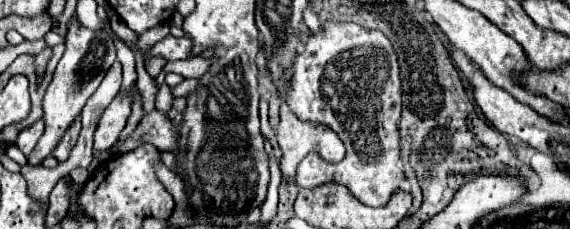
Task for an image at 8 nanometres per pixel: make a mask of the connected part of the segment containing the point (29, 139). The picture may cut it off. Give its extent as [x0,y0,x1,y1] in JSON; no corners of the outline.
[17,120,43,156]

